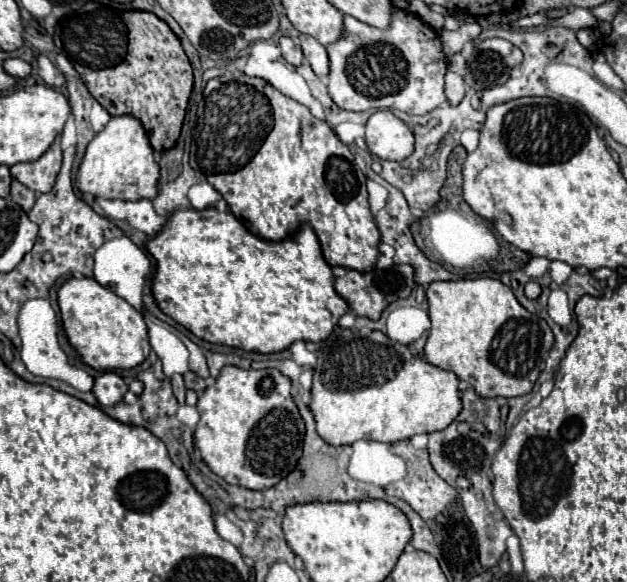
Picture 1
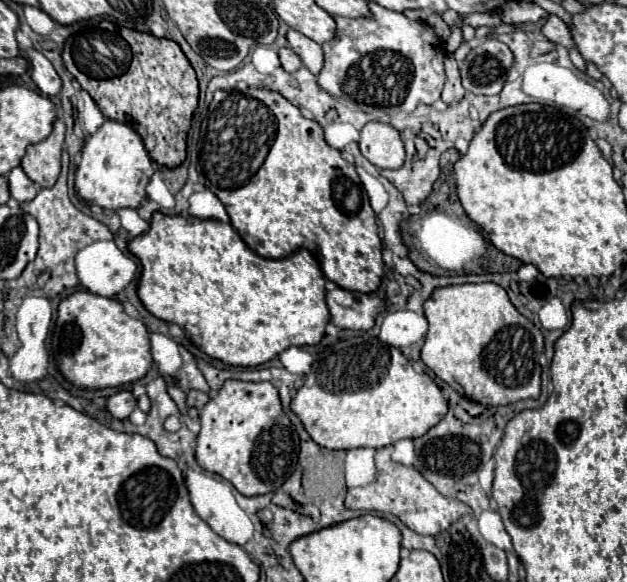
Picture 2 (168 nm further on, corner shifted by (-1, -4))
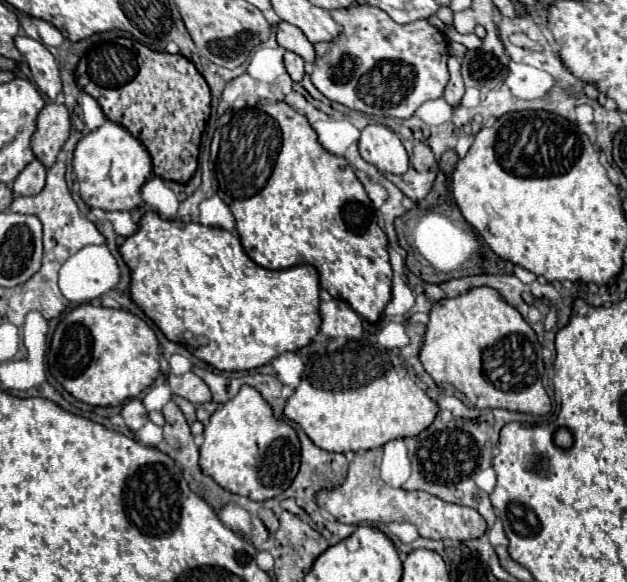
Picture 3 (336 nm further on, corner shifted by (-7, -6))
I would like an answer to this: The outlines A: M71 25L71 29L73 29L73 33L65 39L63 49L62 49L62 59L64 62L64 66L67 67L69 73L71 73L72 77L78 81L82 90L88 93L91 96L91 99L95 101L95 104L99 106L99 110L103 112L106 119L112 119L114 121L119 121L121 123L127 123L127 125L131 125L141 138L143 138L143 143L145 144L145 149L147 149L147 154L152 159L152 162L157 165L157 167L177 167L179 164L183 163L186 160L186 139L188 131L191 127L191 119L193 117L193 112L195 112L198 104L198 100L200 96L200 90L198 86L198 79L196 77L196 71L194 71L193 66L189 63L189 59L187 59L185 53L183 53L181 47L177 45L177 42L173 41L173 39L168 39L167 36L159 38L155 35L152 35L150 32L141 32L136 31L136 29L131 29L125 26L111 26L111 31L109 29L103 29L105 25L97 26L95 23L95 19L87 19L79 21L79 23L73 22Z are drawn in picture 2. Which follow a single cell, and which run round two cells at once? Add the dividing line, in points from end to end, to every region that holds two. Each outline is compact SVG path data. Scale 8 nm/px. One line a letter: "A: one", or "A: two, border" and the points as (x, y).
A: one

